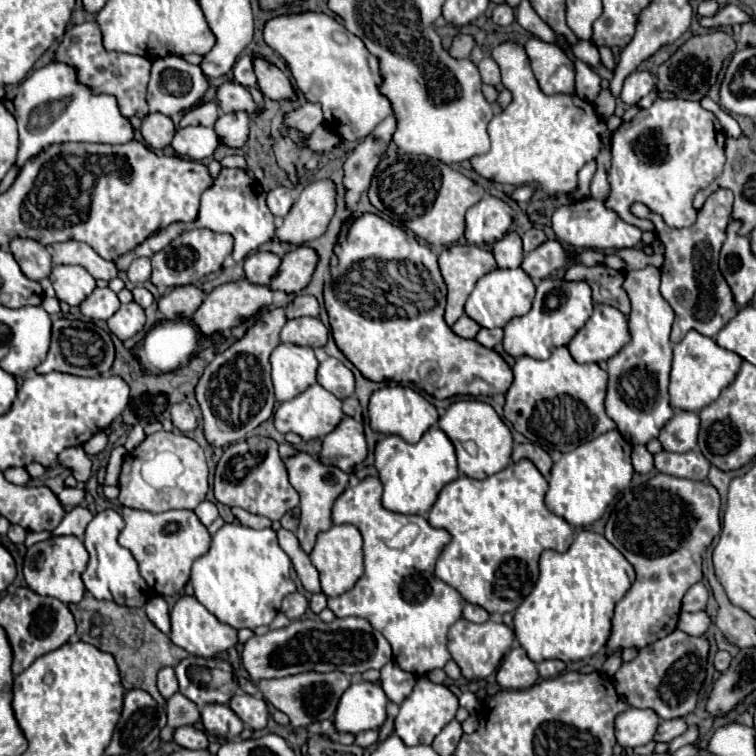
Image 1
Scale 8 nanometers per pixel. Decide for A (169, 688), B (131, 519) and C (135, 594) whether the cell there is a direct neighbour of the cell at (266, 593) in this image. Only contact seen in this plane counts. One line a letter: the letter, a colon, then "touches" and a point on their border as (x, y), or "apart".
A: apart
B: touches (199, 557)
C: apart

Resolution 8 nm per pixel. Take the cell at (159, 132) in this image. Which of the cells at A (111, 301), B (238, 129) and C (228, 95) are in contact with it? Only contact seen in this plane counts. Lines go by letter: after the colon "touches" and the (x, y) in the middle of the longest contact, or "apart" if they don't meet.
A: apart
B: apart
C: apart

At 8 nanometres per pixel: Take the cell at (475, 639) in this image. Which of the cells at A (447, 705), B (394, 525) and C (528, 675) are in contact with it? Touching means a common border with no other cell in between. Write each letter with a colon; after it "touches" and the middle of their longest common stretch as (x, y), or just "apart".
A: apart
B: touches (446, 637)
C: touches (503, 658)

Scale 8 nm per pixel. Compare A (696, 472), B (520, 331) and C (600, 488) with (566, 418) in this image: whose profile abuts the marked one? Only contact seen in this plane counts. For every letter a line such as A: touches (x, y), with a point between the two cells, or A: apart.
A: apart
B: touches (540, 359)
C: touches (584, 443)

